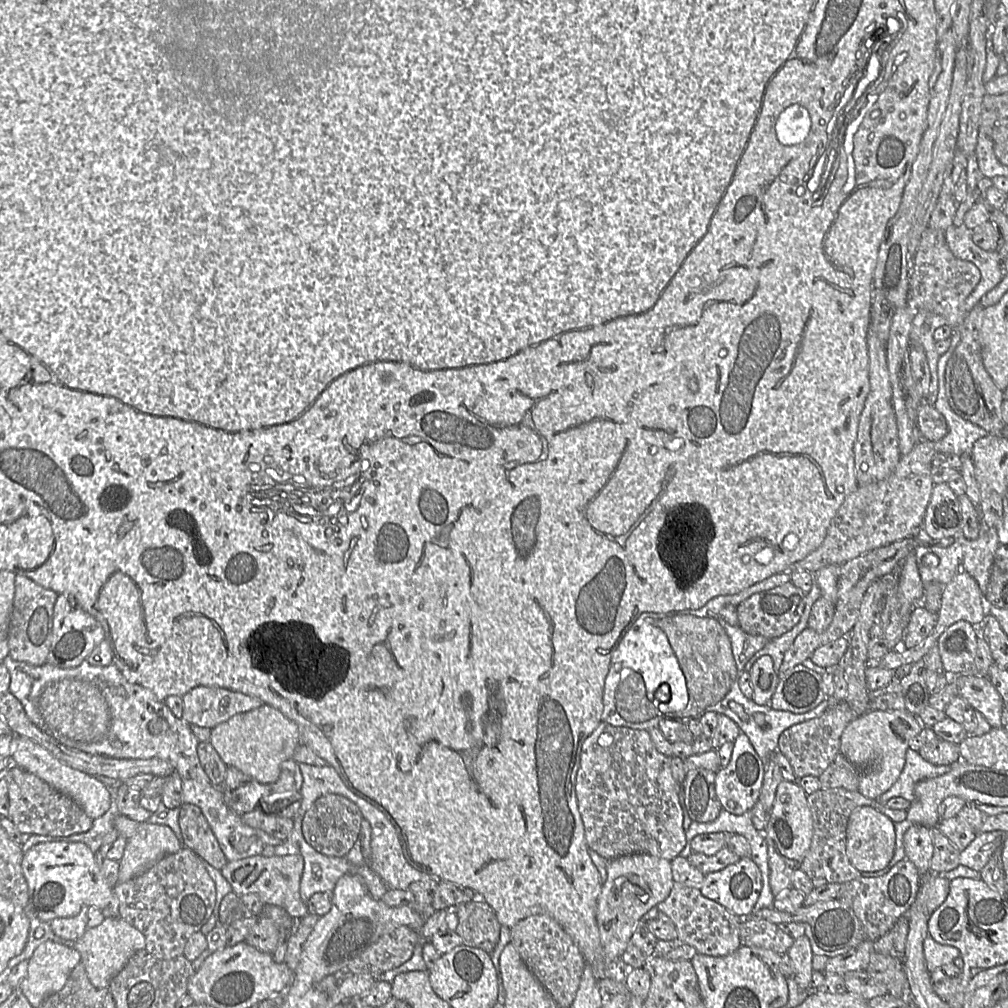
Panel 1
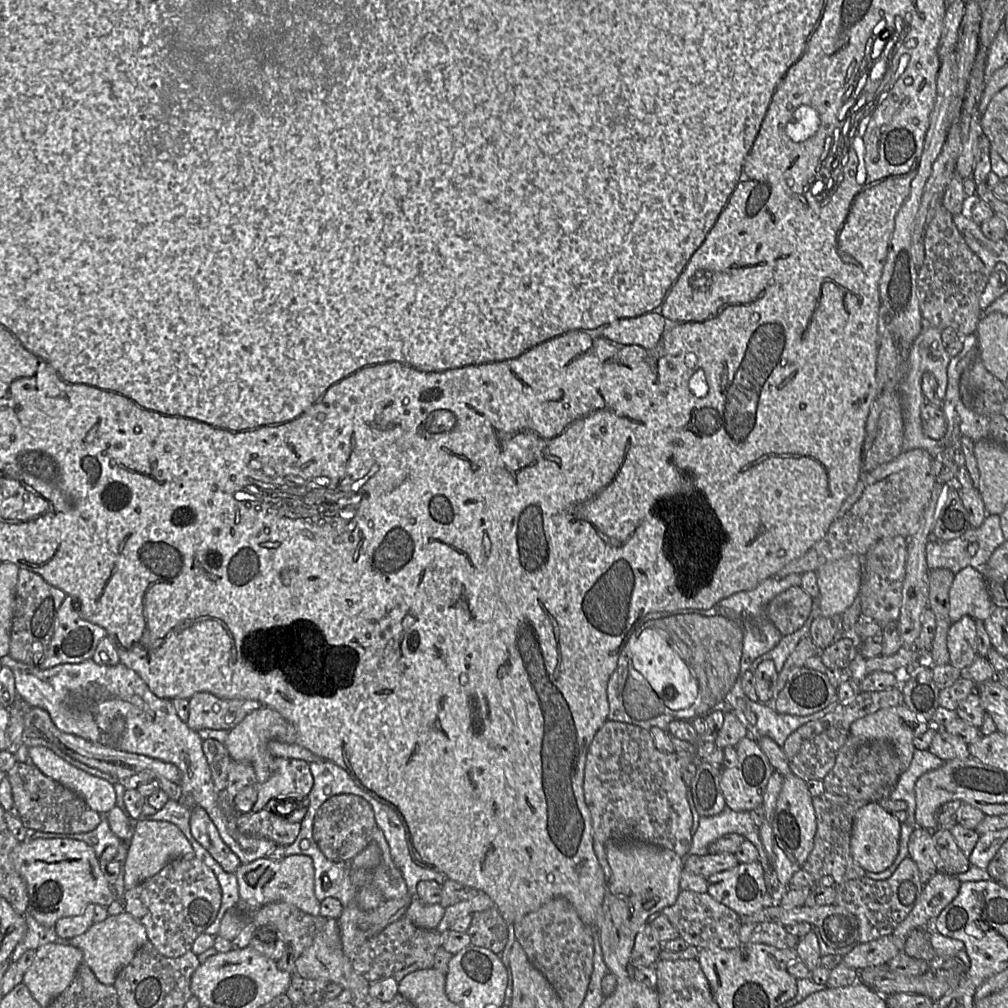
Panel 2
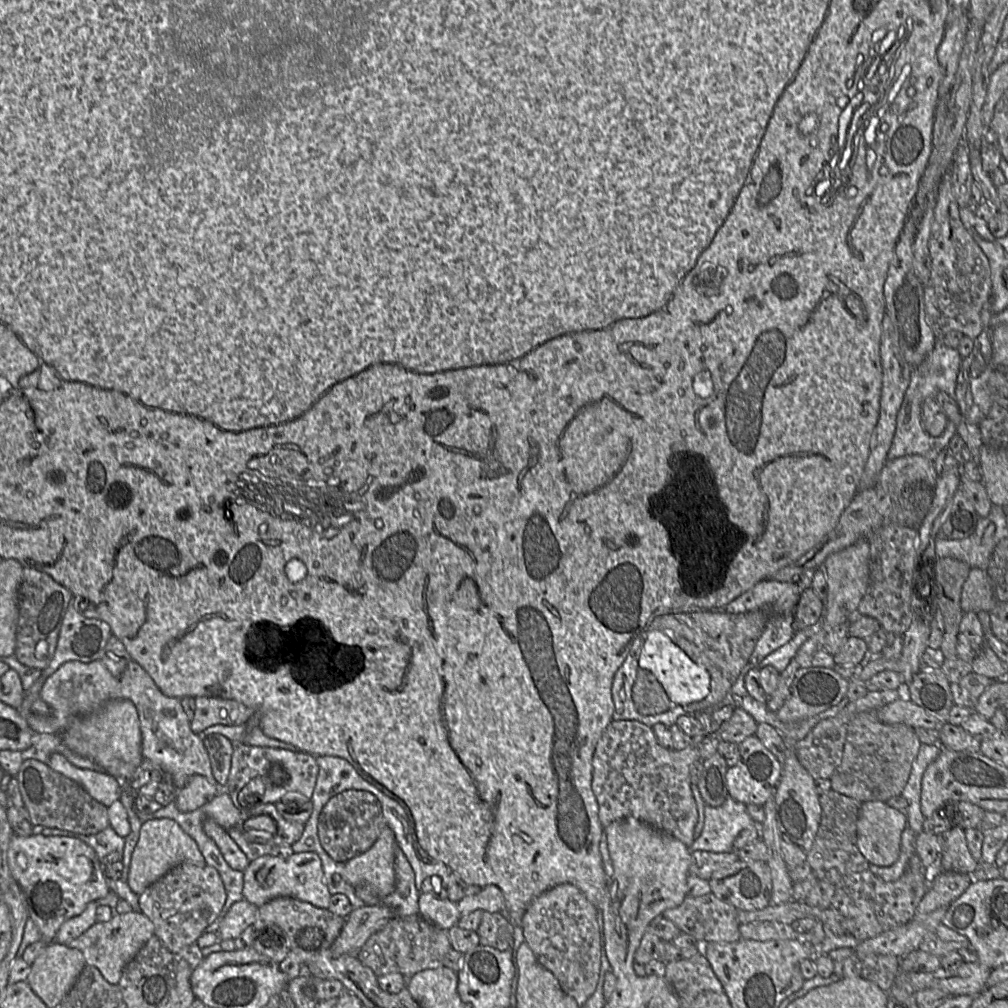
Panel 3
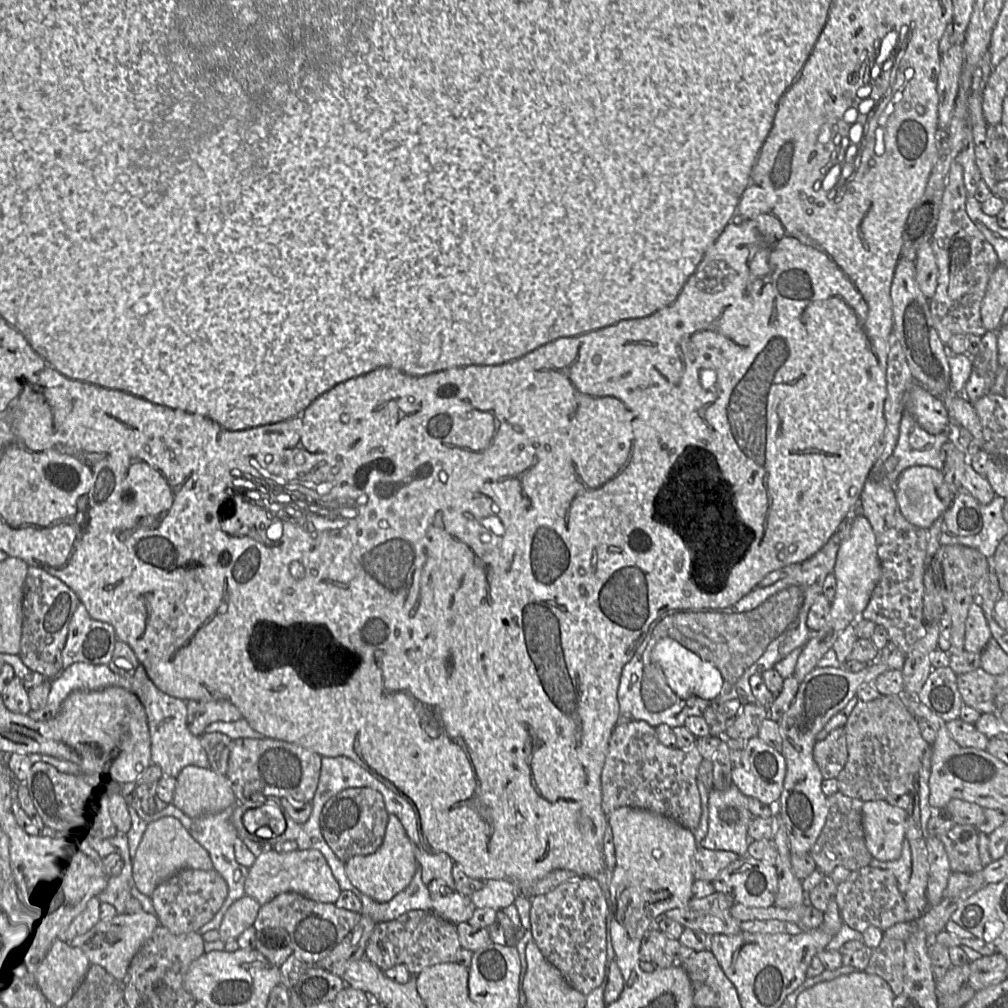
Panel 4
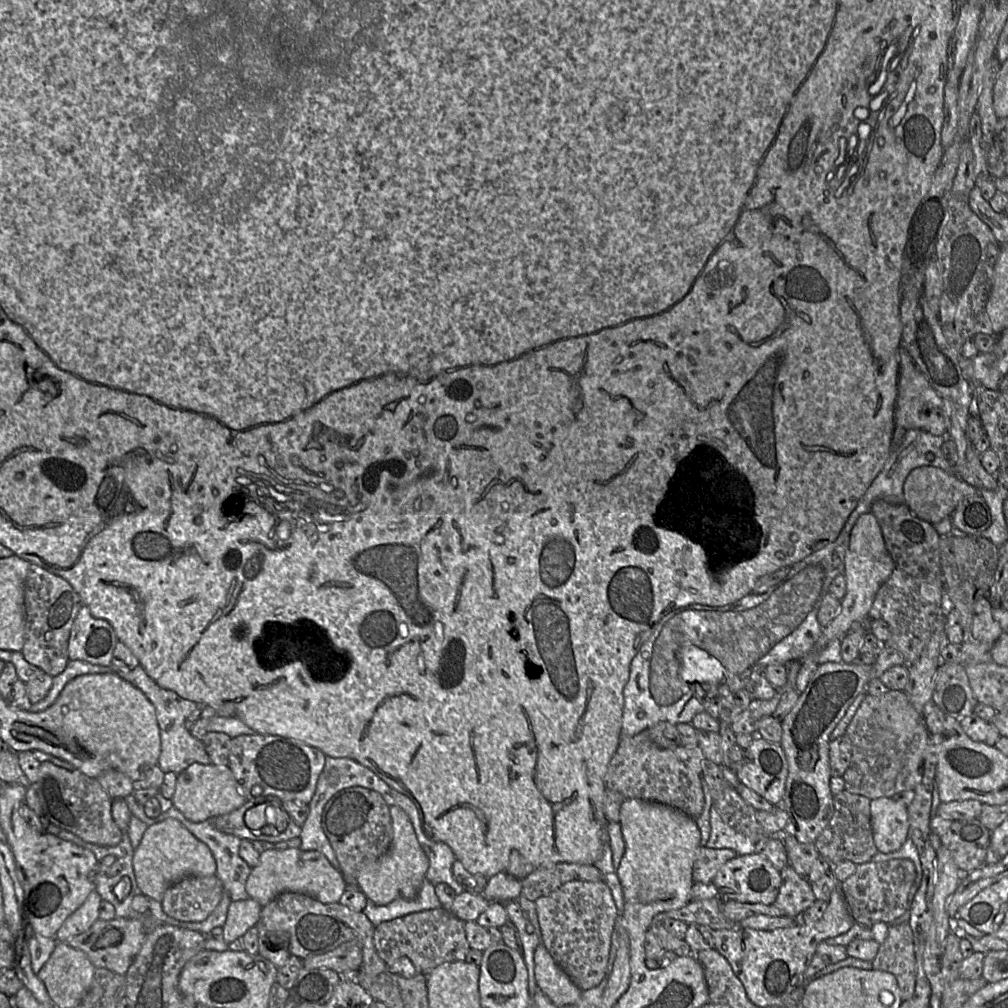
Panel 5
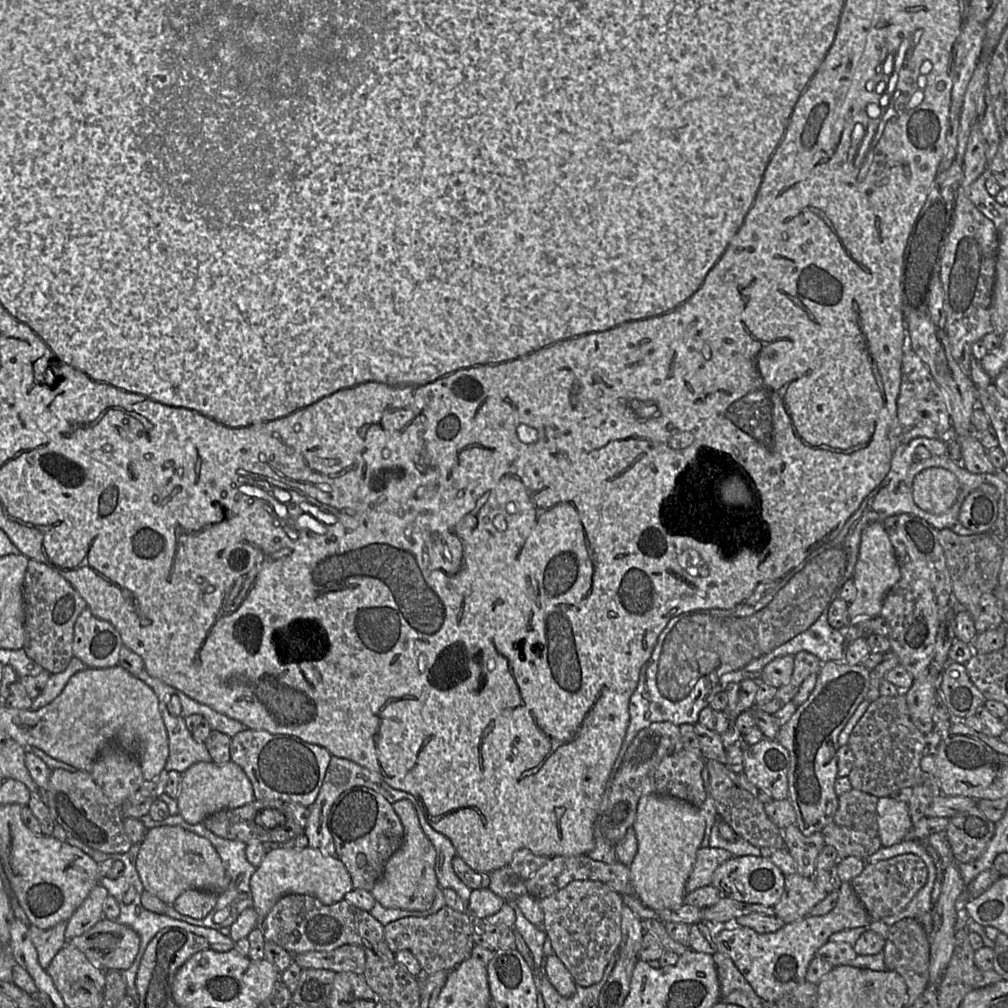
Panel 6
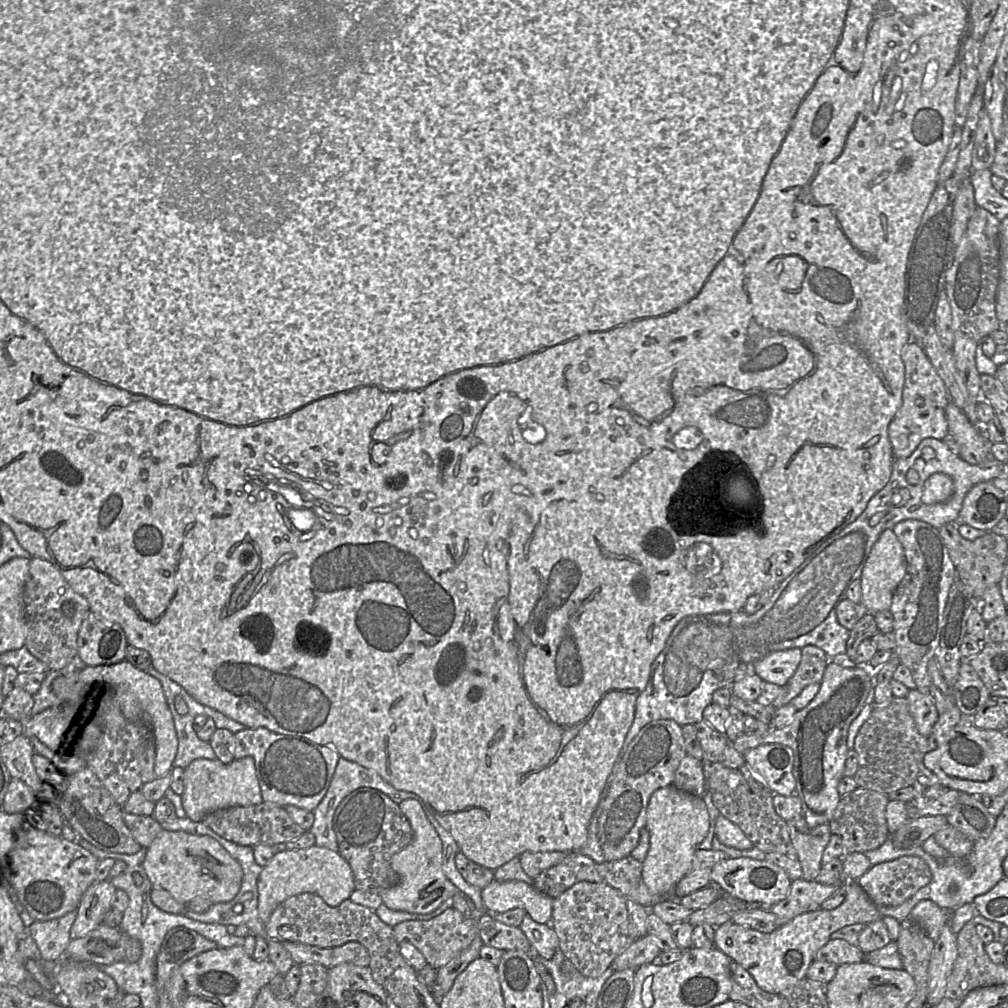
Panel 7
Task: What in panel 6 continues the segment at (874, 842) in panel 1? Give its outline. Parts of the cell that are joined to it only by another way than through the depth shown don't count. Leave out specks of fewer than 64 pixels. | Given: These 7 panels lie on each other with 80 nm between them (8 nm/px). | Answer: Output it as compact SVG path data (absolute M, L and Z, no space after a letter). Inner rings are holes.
M880 797L877 818L879 837L884 847L900 843L908 837L912 829L909 807L903 801Z

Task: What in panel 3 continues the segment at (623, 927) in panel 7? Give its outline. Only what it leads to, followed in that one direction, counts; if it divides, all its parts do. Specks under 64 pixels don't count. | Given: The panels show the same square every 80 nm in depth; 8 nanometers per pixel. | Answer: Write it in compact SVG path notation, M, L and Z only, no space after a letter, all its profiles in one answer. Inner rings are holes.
M560 884L535 898L520 927L538 962L553 973L561 989L581 1007L594 993L601 969L601 933L597 908L574 885Z

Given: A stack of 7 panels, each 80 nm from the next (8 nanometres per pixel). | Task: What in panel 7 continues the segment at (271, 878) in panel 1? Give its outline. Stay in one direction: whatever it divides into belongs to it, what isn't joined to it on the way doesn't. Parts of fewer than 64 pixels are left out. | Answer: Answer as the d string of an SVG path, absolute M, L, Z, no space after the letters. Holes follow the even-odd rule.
M313 845L305 849L275 853L262 867L257 890L258 916L265 924L275 908L291 896L313 893L320 896L327 905L335 907L349 899L355 890L355 884L351 867L338 852Z

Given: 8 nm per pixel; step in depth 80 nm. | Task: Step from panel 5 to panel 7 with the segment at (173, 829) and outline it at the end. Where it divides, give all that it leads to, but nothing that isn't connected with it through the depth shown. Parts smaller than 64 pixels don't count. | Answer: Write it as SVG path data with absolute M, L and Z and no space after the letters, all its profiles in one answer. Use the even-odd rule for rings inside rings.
M162 830L146 848L142 867L153 887L168 891L176 901L182 904L187 904L196 897L209 899L213 904L230 902L238 894L243 878L241 865L219 842L210 836L184 831Z

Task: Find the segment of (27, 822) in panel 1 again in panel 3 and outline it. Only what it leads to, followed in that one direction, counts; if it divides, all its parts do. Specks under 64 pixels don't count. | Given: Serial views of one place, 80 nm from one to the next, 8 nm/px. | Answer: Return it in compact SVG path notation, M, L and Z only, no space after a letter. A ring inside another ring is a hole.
M27 759L22 763L15 778L34 826L66 830L82 835L93 835L110 826L108 807L96 801L77 782L51 769L46 763Z

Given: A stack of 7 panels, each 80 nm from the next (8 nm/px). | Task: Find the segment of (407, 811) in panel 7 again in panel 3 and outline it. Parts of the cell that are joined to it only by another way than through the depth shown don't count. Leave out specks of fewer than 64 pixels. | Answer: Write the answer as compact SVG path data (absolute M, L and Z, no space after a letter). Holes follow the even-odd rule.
M385 825L370 849L344 863L341 877L354 888L368 887L378 897L385 897L395 889L394 869L396 839Z

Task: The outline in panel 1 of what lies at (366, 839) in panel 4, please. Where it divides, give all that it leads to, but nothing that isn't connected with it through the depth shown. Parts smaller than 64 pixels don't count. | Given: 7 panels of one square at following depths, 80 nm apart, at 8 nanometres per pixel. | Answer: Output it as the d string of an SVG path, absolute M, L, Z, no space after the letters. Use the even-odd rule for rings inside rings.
M328 794L318 798L304 815L302 834L317 852L331 857L345 857L358 838L362 820L362 813L356 804L341 795Z

